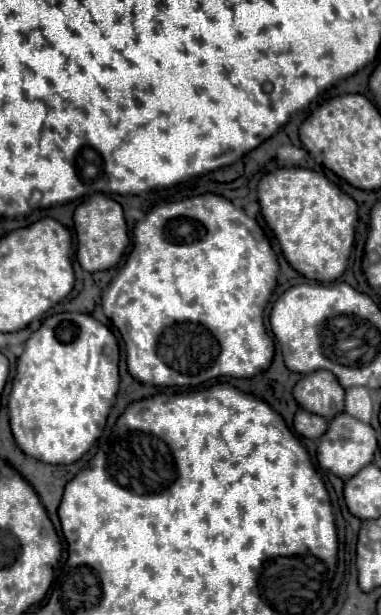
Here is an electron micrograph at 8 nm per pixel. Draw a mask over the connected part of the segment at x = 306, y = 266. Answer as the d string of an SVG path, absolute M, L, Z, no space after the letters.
M279 168L257 186L261 214L277 236L287 262L317 282L335 282L343 276L355 238L357 204L323 174L309 168Z

